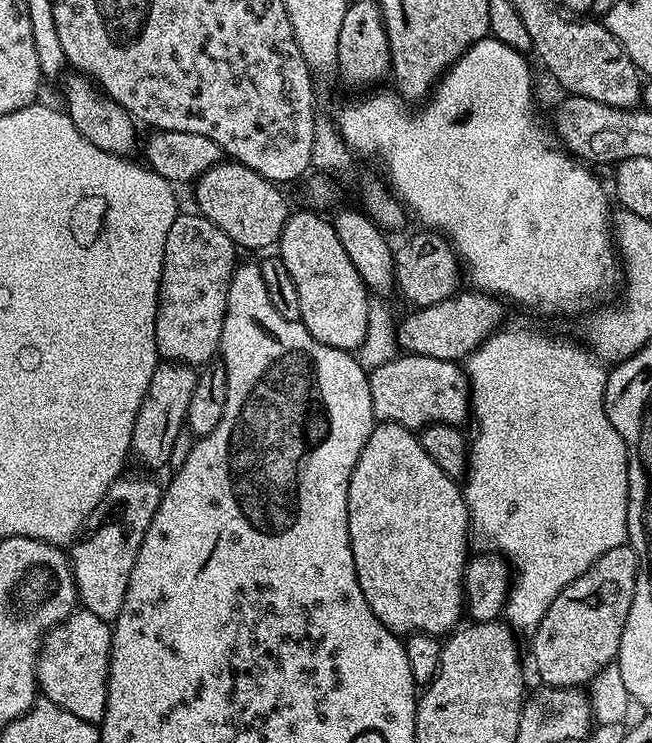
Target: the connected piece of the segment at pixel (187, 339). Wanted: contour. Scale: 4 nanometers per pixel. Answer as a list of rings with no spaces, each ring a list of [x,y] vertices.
[[[199,214],[177,215],[170,226],[170,234],[166,234],[166,250],[160,279],[160,301],[156,315],[156,350],[165,361],[203,366],[219,353],[222,322],[226,314],[226,298],[232,274],[238,263],[236,255],[238,255],[236,245],[221,228],[214,226],[214,222]]]

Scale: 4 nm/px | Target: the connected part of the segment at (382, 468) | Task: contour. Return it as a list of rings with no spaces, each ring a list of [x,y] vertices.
[[[387,422],[373,427],[358,462],[352,467],[348,529],[358,586],[362,586],[370,610],[374,610],[382,626],[401,638],[407,638],[413,632],[440,638],[461,623],[460,615],[463,617],[466,612],[464,566],[470,559],[468,507],[461,485],[447,476],[426,450],[422,450],[419,435],[413,429]]]

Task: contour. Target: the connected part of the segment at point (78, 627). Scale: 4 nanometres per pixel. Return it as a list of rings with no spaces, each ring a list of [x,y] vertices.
[[[81,607],[44,634],[37,657],[36,677],[43,699],[78,714],[86,722],[99,725],[108,701],[108,663],[112,649],[109,621]]]

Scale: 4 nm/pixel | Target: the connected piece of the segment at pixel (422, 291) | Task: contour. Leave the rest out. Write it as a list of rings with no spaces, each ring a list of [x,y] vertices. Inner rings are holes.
[[[419,230],[409,235],[402,247],[395,249],[396,288],[416,308],[437,304],[461,287],[462,264],[447,236],[436,230]]]

